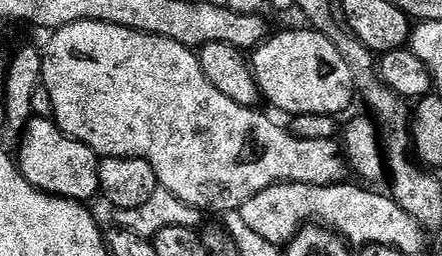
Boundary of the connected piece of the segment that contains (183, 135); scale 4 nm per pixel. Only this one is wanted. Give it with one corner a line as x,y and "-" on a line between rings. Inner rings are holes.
80,21
79,23
69,23
67,27
59,27
53,32
50,44
44,47
42,56
43,69
41,86
48,89
52,97
54,106
53,120
57,123
59,129
66,135
72,136
76,141
87,143
94,150
94,154
102,159
111,159
112,157
136,157
148,161
156,173
160,187
171,191
182,202
188,206
197,207
200,212
219,211
237,211
242,208
244,201
248,201
256,193
268,189
274,183
305,183
312,186
328,186
334,183
343,182
348,175
348,163
344,158
344,151
341,146
337,147
334,139
326,140
306,140
293,134
290,129
281,127
278,123
273,123
266,115
261,115
261,110
244,105
236,105
208,77
204,77
204,69
200,65
197,54
191,48
180,45
176,41
166,39
162,35
149,35
133,31
120,25
111,23
101,23
100,21

